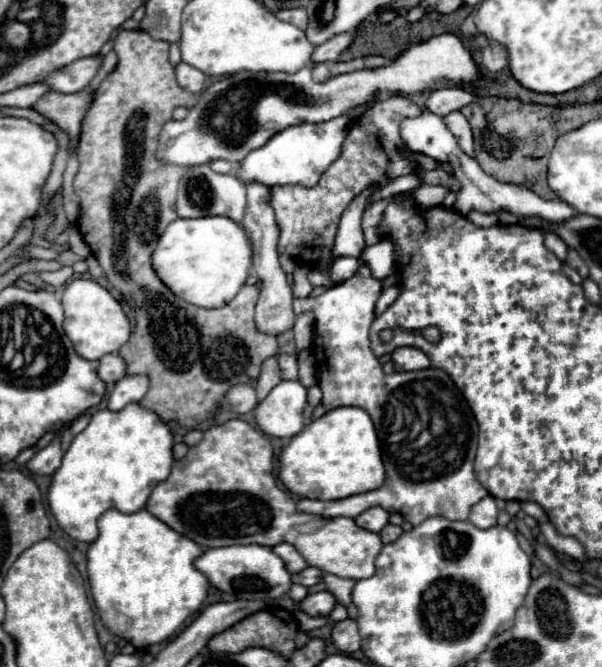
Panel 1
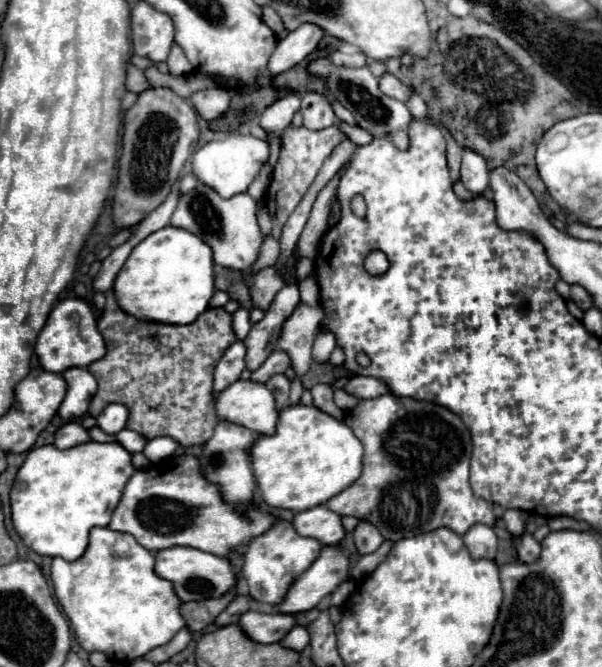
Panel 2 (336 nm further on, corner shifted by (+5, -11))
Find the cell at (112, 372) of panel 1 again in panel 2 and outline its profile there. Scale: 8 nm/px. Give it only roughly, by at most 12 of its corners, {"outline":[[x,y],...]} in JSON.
{"outline":[[86,367],[66,369],[66,397],[58,407],[64,421],[88,411],[96,379]]}

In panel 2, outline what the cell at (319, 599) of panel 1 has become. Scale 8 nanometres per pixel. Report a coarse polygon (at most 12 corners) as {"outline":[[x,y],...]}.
{"outline":[[246,611],[238,627],[256,643],[276,643],[296,619]]}

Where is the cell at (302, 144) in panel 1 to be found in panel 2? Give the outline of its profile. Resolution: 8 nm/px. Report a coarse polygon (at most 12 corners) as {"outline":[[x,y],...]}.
{"outline":[[232,133],[192,155],[192,173],[220,197],[248,191],[270,147]]}

